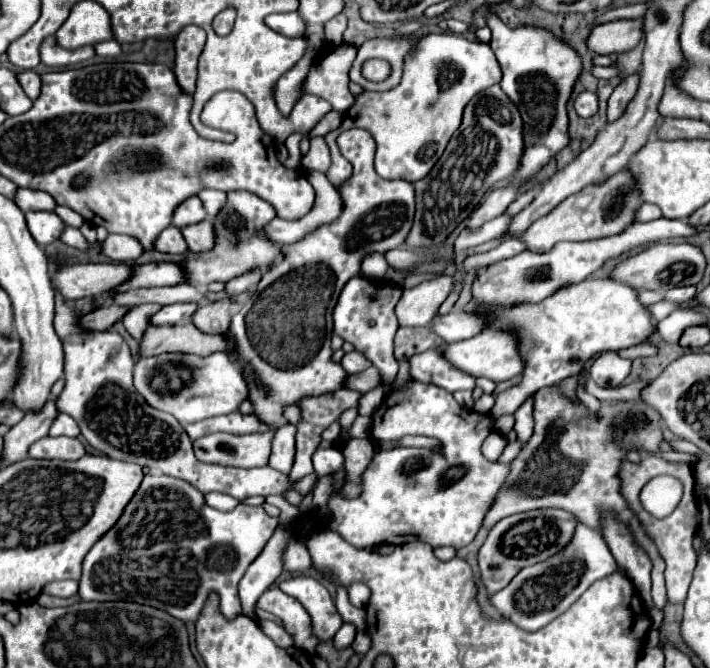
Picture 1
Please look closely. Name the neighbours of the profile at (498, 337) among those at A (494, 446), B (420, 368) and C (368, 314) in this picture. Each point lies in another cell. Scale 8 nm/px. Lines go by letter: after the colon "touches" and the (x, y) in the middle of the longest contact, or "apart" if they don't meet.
A: apart
B: touches (455, 366)
C: apart

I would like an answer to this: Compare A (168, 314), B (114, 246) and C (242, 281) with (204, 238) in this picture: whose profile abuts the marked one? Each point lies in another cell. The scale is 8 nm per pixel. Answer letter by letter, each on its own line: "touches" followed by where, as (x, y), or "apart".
A: apart
B: apart
C: apart

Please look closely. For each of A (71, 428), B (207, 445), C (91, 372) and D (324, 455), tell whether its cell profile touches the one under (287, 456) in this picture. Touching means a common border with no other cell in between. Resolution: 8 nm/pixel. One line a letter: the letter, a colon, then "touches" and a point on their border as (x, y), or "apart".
A: apart
B: touches (271, 447)
C: touches (276, 469)
D: apart

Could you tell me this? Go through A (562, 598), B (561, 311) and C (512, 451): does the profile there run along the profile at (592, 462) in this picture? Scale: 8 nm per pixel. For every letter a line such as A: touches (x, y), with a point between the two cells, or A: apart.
A: touches (589, 525)
B: touches (544, 387)
C: touches (517, 454)

